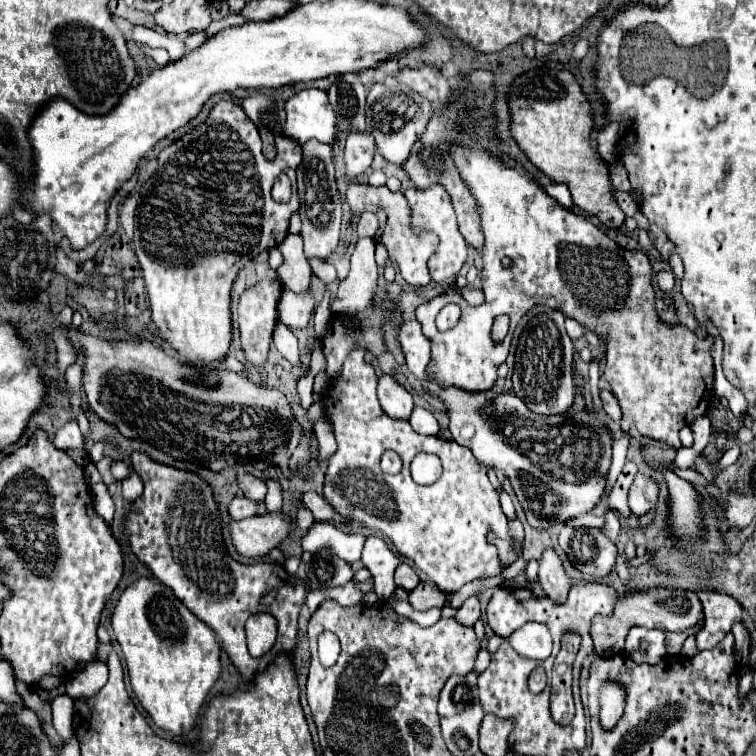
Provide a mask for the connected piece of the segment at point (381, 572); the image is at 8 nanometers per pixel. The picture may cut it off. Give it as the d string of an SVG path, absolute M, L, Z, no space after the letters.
M371 534L365 542L361 562L365 564L365 568L371 572L375 580L375 592L379 600L387 600L395 590L393 572L399 566L399 558L389 550L383 538Z

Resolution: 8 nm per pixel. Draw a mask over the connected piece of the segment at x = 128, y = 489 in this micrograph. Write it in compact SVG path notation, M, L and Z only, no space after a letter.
M131 468L131 476L127 480L123 480L123 498L127 502L135 502L137 496L141 496L143 492L143 482L139 478L139 474Z

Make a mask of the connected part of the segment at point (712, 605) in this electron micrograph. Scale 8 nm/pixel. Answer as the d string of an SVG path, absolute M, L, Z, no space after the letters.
M707 586L695 588L705 614L705 624L697 634L697 650L713 648L733 626L735 620L741 620L743 608L741 604L719 590L711 590Z

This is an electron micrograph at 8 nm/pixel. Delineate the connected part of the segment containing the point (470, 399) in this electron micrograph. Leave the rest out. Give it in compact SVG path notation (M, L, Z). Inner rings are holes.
M417 320L401 326L399 342L409 370L427 386L429 394L445 402L451 418L449 432L453 440L465 444L481 464L499 468L507 474L519 502L525 506L525 516L531 528L547 530L553 524L565 524L581 514L587 514L597 506L605 494L613 442L611 430L603 420L593 416L589 410L567 416L541 416L531 412L515 394L493 396L493 392L473 394L459 388L439 388L437 384L429 384L425 380L431 344L425 340ZM561 454L575 456L575 464L563 466L559 460Z

